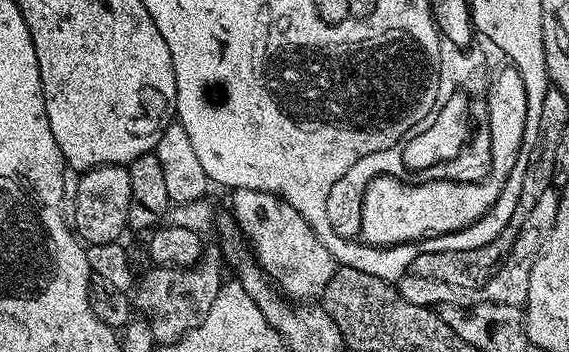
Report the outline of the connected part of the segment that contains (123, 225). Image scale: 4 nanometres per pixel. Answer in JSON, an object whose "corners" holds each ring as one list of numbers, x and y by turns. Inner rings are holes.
{"corners":[[103,165,83,170,79,178,78,191,70,206,70,221,77,238,88,245,119,242,120,236,128,229,130,211,130,175,127,168,123,165]]}

